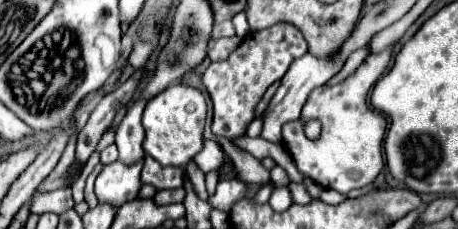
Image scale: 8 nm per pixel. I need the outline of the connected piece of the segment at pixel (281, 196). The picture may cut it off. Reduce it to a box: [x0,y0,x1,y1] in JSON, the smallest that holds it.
[268,187,292,211]

